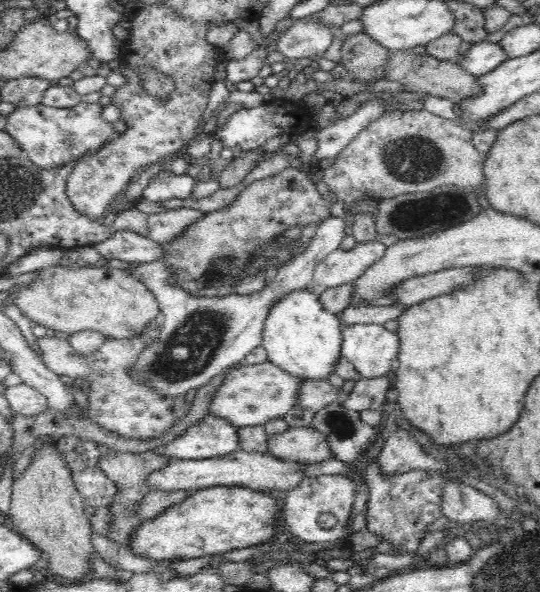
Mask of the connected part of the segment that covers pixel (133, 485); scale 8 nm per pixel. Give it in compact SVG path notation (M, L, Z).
M155 449L136 453L114 451L109 456L101 455L98 466L102 468L108 479L111 479L116 484L116 487L119 487L112 503L107 505L111 515L111 524L110 529L107 531L107 537L120 545L129 547L130 537L142 524L134 507L151 492L150 486L148 486L148 477L150 477L151 473L160 471L170 460L168 456L158 454Z

